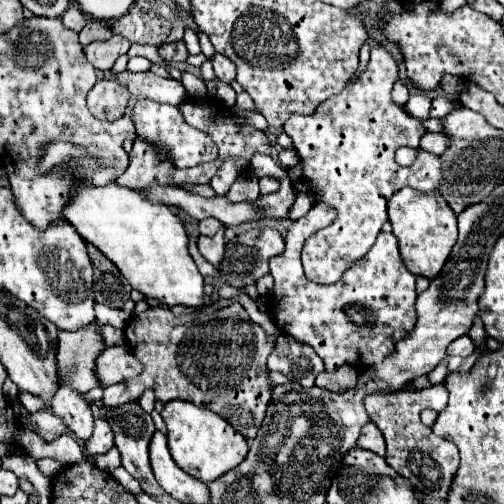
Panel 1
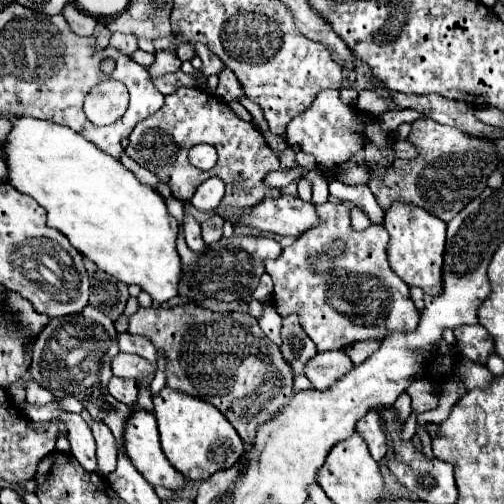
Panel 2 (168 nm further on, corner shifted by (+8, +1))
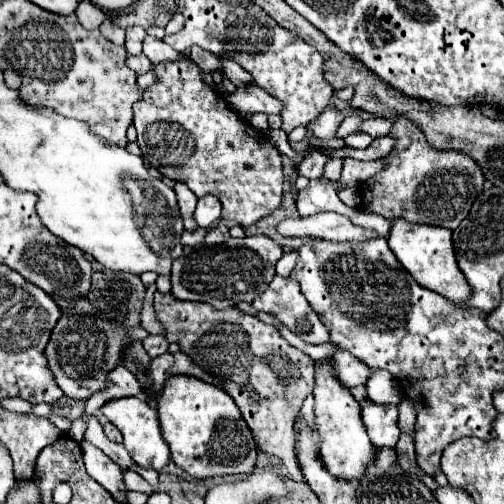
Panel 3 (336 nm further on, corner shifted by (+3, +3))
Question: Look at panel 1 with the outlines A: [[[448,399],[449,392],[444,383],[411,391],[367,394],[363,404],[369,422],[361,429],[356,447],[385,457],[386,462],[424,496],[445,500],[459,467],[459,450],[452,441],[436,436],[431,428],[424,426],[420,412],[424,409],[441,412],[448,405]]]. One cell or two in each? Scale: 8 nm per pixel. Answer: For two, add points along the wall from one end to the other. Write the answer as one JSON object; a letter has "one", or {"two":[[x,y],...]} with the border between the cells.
{"A":{"two":[[369,421],[377,427],[384,438],[385,456]]}}

